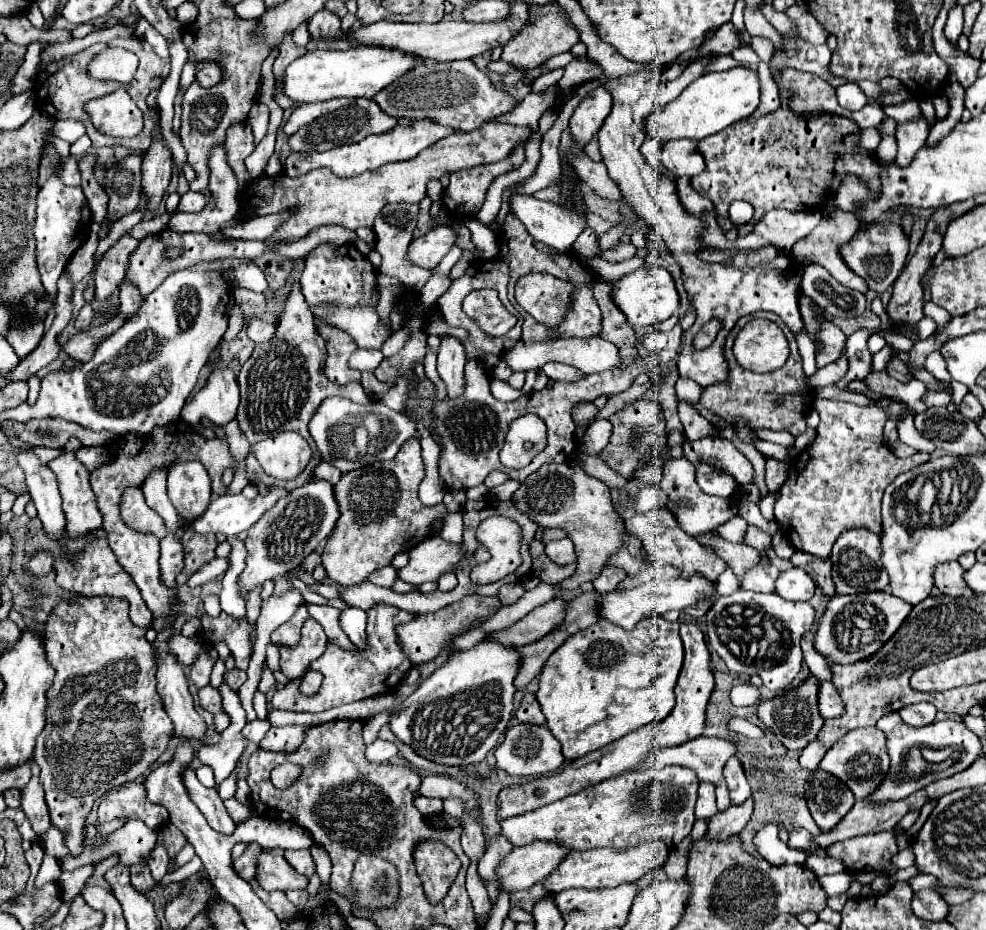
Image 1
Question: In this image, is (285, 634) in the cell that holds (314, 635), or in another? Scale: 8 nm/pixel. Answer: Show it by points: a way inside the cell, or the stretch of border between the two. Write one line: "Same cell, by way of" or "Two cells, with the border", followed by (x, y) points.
Two cells, with the border (274, 644), (278, 643), (285, 645), (296, 645), (300, 641), (301, 629), (304, 625), (304, 620), (306, 620), (306, 618), (309, 617)

